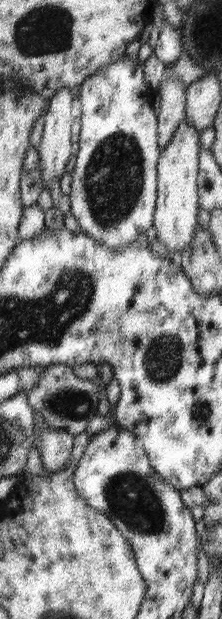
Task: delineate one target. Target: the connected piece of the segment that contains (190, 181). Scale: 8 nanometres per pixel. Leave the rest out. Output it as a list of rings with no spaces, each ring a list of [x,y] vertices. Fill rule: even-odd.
[[[188,120],[182,121],[170,144],[161,150],[159,159],[159,193],[154,227],[160,240],[160,246],[168,249],[169,255],[184,253],[194,240],[198,227],[198,206],[200,194],[198,179],[201,177],[200,130],[190,124]]]

